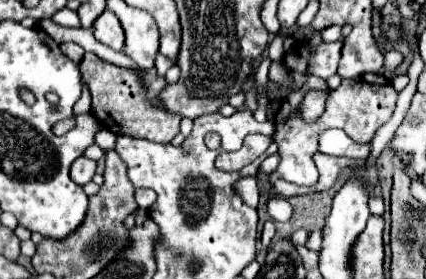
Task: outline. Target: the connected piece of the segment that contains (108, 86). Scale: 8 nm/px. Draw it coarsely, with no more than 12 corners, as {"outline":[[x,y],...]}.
{"outline":[[85,53],[91,111],[105,129],[171,143],[155,67],[111,65]]}

